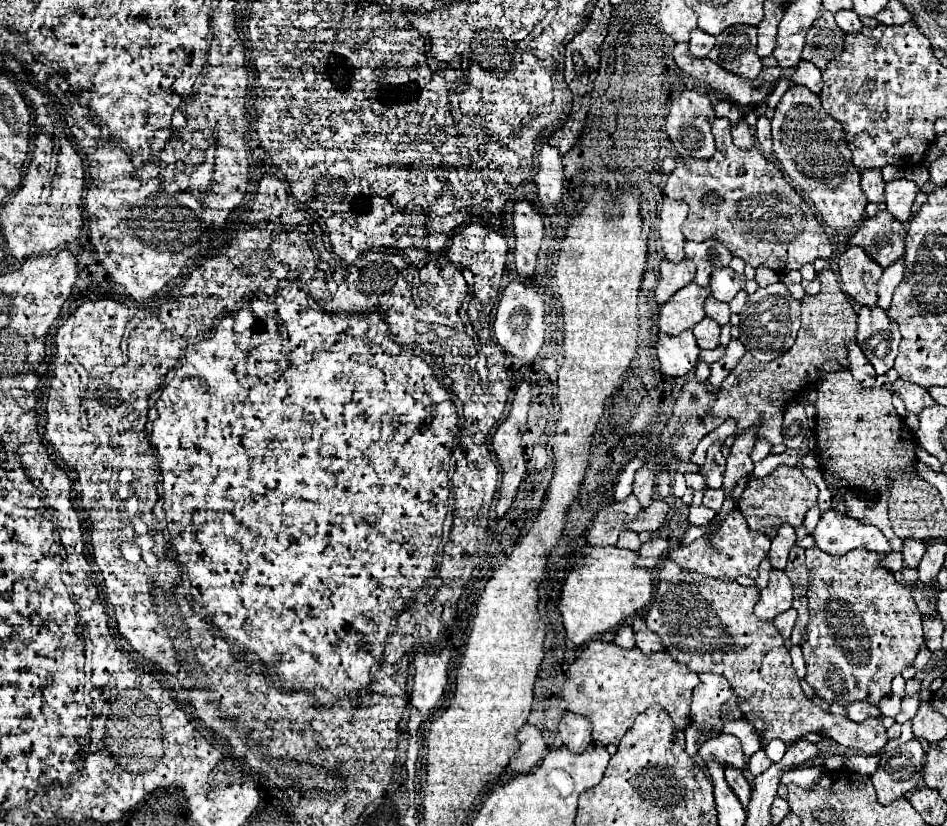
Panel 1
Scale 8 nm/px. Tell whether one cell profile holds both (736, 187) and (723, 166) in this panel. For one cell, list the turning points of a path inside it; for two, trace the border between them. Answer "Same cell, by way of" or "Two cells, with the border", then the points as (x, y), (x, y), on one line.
Same cell, by way of (723, 179)

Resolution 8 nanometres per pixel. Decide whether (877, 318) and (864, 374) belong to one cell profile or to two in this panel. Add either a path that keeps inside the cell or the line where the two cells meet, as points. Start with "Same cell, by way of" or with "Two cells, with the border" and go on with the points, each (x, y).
Two cells, with the border (856, 341), (863, 354), (865, 354), (865, 358), (871, 362), (878, 375)

